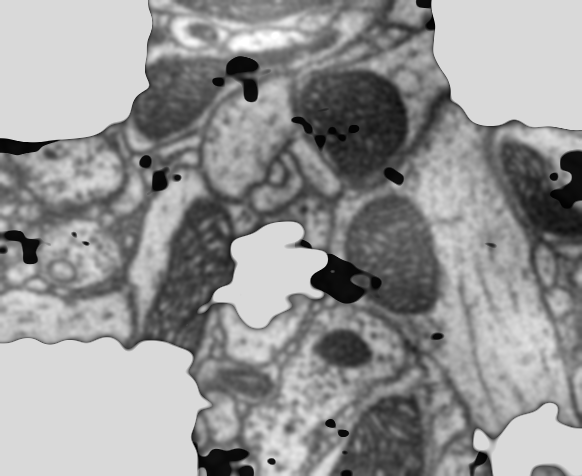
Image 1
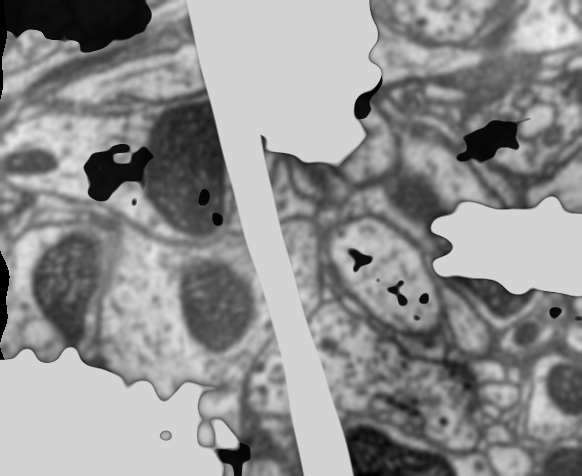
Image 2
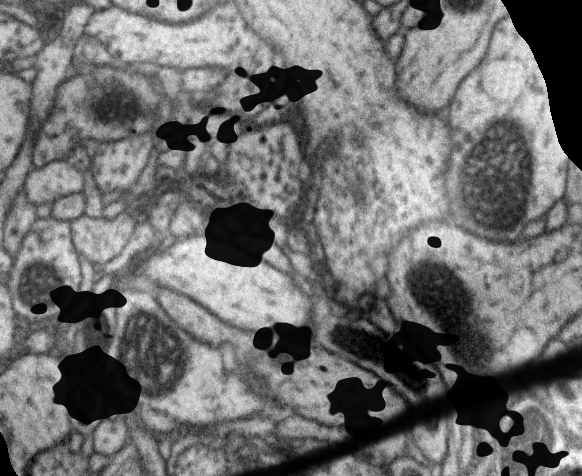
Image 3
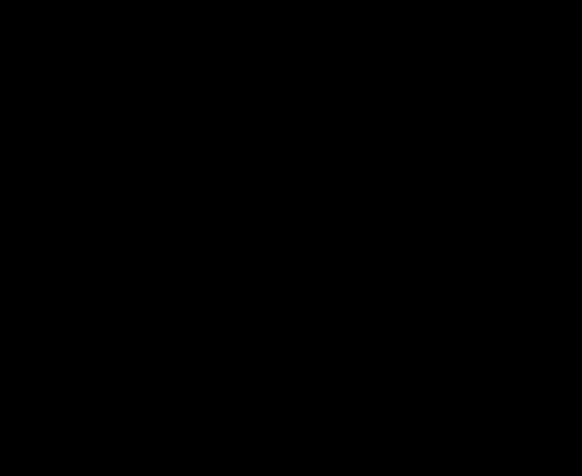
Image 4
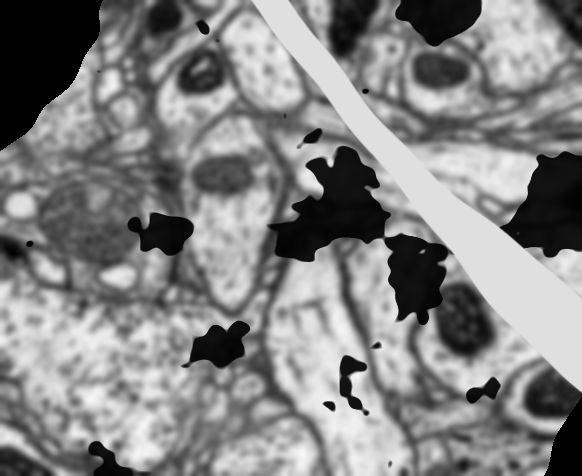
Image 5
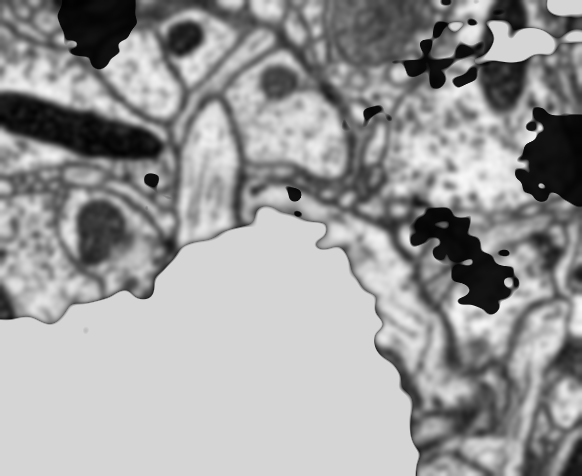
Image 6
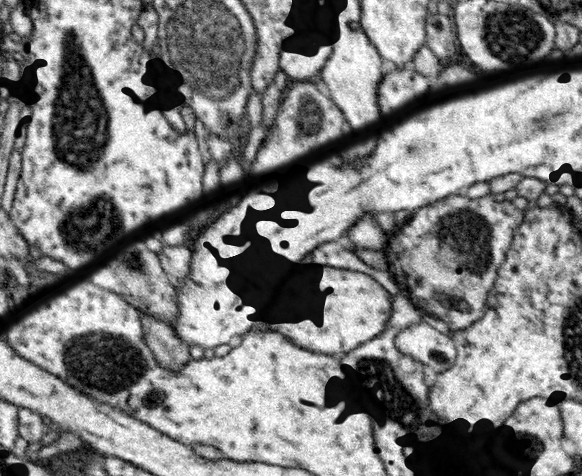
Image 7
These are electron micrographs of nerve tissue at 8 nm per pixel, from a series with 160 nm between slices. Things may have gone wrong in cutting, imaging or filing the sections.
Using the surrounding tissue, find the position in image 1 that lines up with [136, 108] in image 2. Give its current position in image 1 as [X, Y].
[370, 54]

